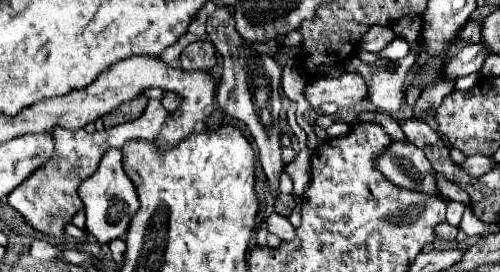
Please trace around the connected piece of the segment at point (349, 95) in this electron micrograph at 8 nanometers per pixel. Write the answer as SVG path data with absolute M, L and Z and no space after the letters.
M343 71L339 77L321 77L307 83L305 97L311 107L323 103L337 103L339 107L349 107L367 97L367 83L357 71Z

